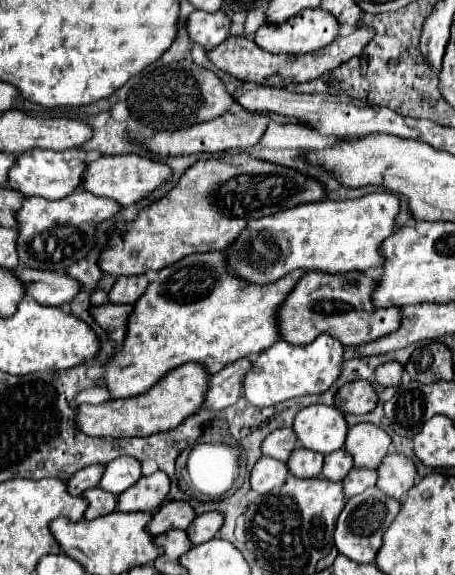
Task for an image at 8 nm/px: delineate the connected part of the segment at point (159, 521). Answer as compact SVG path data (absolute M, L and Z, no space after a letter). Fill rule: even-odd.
M167 502L163 504L151 518L151 522L145 526L145 530L151 534L151 536L157 536L157 534L163 534L167 532L169 528L179 528L179 530L185 530L191 520L195 518L195 512L193 508L187 504L187 502Z

